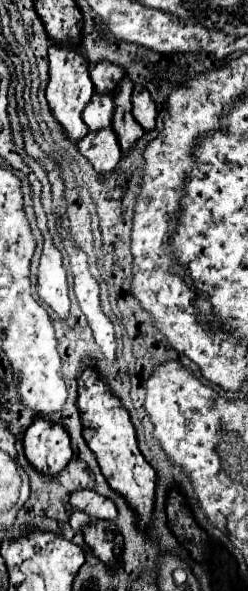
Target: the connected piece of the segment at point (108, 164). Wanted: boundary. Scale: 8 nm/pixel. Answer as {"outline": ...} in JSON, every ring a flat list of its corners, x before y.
{"outline":[[111,128,89,132,77,146,79,152,89,160,93,170,99,172,101,176,111,174,111,170,115,170,115,166,119,166,121,162,121,148]]}

